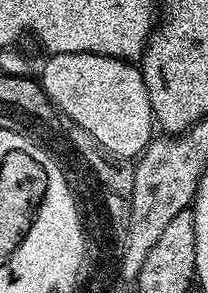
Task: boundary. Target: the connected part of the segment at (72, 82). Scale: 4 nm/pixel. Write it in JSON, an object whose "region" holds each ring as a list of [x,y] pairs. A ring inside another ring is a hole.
{"region":[[[77,52],[76,54],[53,53],[42,68],[40,83],[50,95],[55,108],[72,122],[80,125],[102,149],[114,157],[137,158],[146,151],[156,132],[154,111],[148,102],[148,90],[144,86],[141,67],[128,60],[117,60],[104,54]]]}

